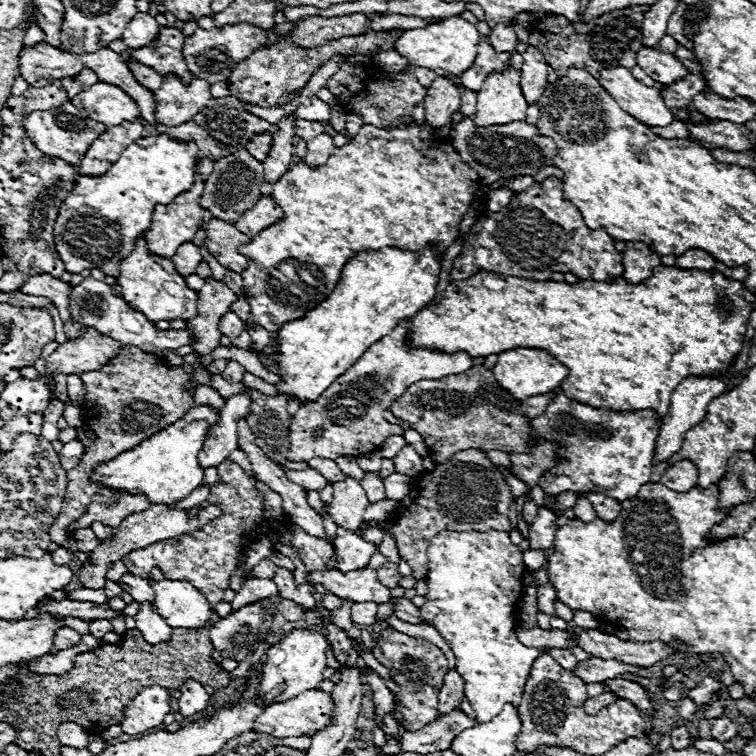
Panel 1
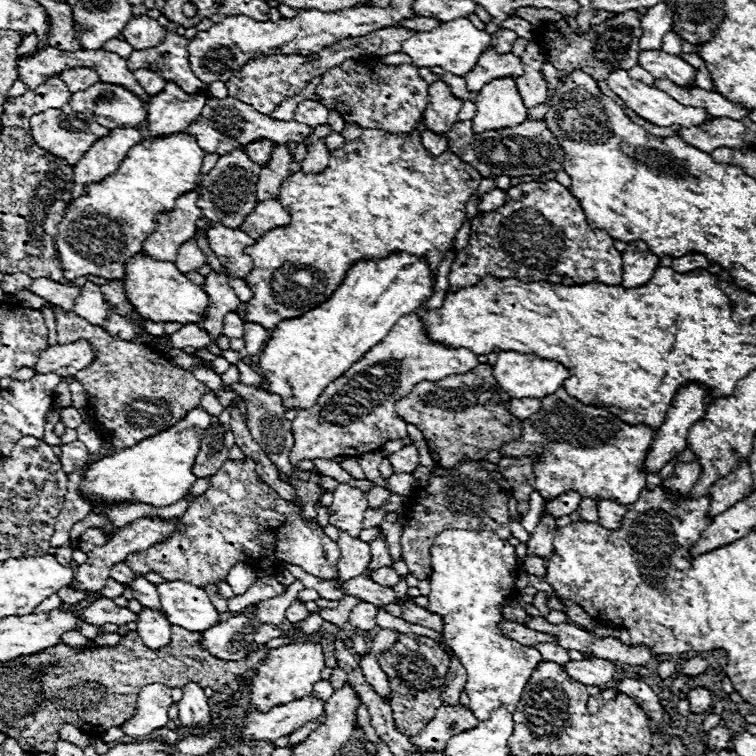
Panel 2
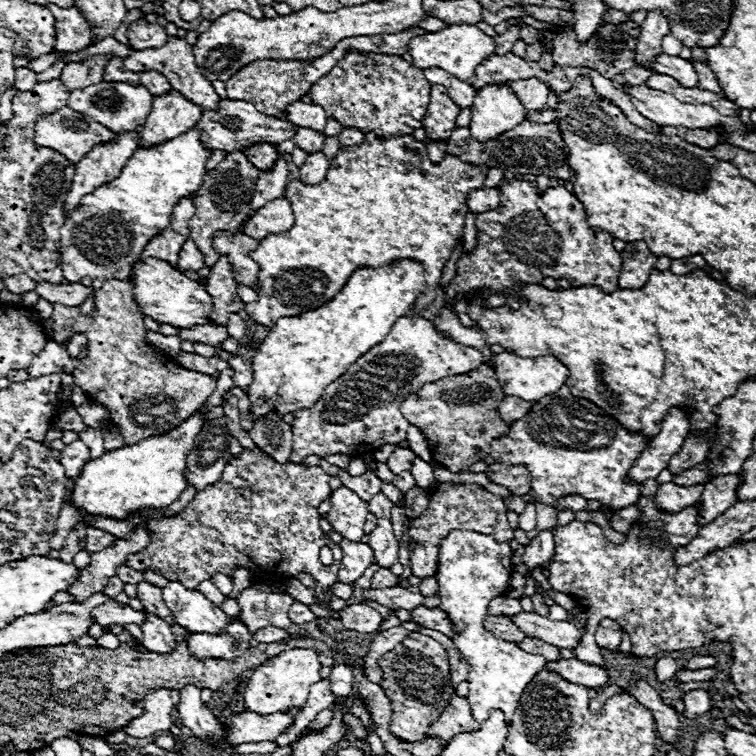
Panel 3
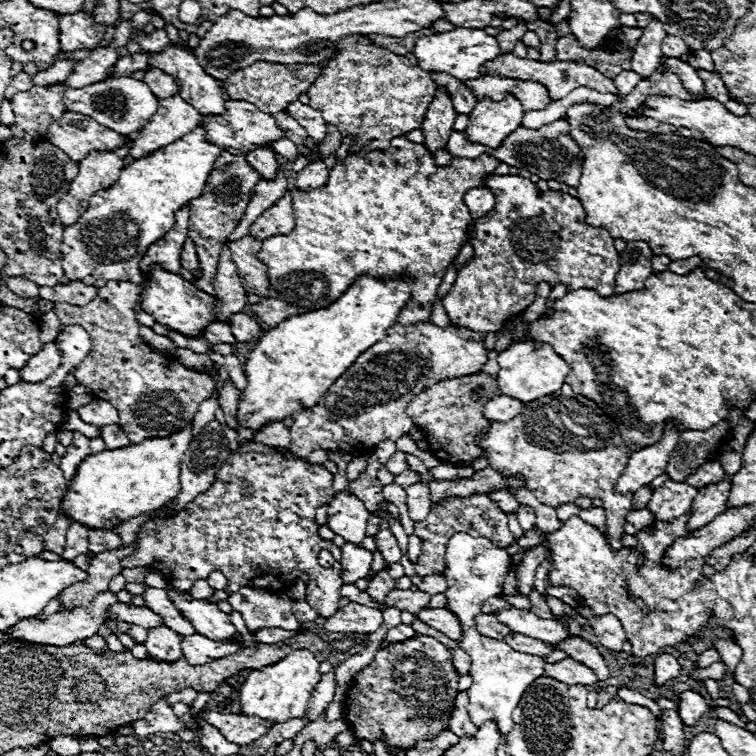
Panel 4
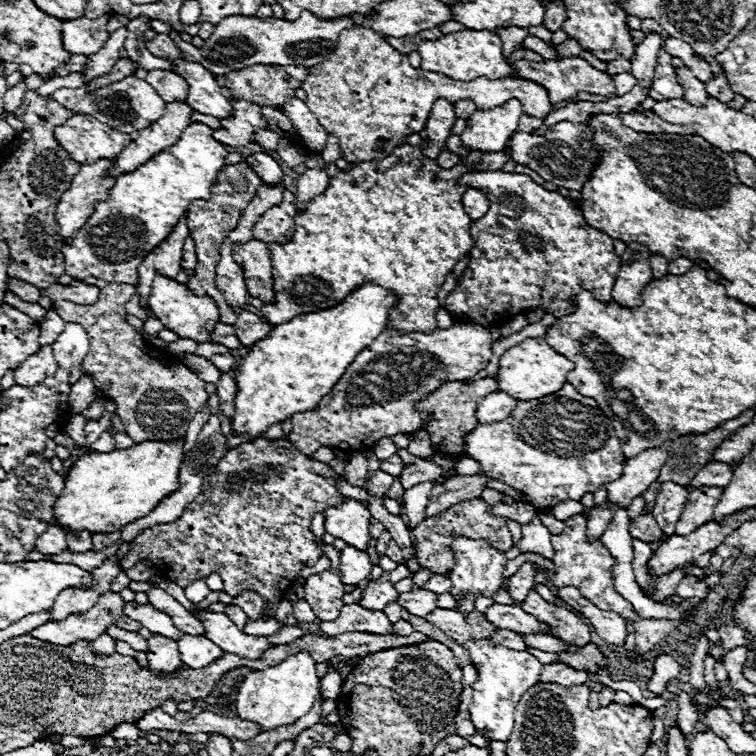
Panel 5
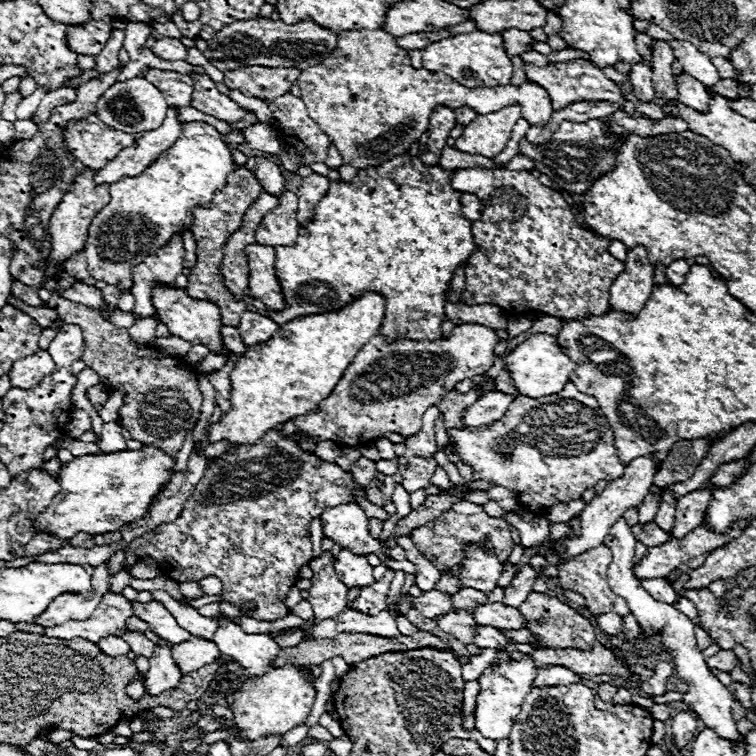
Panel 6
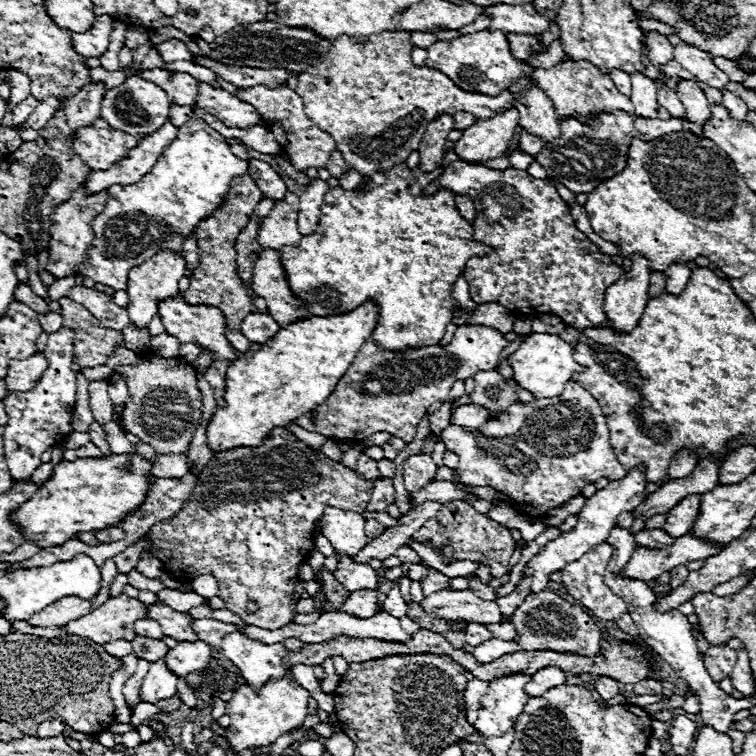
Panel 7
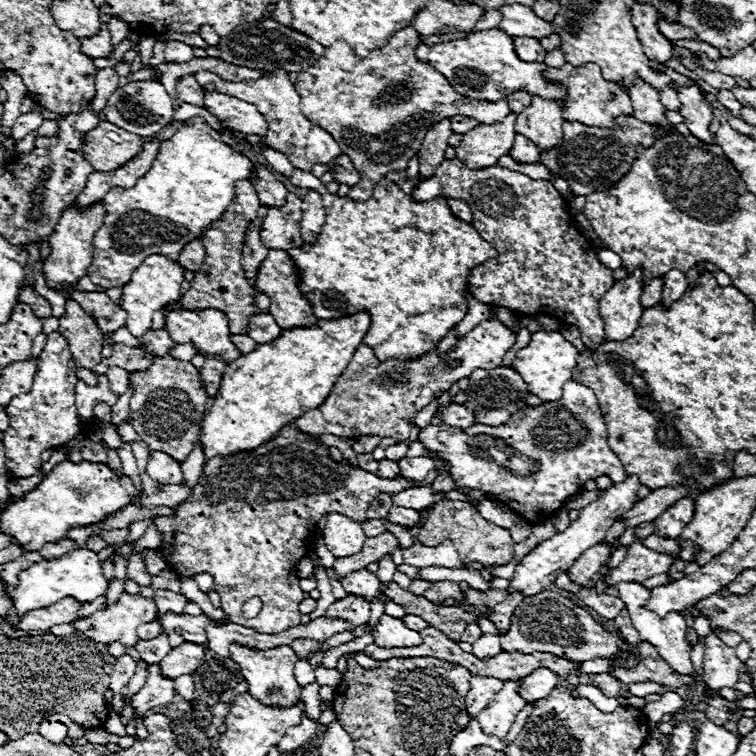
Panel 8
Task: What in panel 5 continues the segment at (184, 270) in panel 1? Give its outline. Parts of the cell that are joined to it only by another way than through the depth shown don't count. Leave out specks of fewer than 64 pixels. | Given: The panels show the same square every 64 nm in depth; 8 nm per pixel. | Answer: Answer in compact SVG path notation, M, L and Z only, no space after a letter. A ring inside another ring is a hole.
M188 236L188 240L184 242L184 260L182 260L182 268L184 270L194 270L196 268L196 250L194 250L194 240Z

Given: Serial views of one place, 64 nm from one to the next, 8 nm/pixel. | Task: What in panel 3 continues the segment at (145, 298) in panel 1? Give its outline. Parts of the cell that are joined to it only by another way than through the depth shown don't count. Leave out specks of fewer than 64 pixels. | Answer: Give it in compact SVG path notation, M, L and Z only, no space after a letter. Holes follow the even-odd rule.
M146 260L132 266L132 280L134 296L140 312L144 316L154 318L158 324L172 324L176 328L190 328L194 324L208 324L212 298L204 290L204 284L186 278L180 270L172 268L168 262L162 260Z

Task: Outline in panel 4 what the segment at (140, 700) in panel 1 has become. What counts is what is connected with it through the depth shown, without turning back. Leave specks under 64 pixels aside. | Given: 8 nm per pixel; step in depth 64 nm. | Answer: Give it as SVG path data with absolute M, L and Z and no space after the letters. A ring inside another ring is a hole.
M162 696L158 702L152 704L152 708L146 712L144 718L136 720L130 724L134 730L134 736L138 738L148 738L152 734L160 734L160 732L176 732L180 728L186 728L186 724L182 724L172 710L172 706L168 704L166 696Z

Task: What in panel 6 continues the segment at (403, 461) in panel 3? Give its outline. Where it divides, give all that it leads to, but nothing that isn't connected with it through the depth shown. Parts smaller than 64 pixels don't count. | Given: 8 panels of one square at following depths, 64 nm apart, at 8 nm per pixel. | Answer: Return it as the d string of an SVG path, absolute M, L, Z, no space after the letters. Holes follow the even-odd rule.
M394 458L394 460L378 460L376 470L386 474L386 476L394 476L398 472L398 458Z

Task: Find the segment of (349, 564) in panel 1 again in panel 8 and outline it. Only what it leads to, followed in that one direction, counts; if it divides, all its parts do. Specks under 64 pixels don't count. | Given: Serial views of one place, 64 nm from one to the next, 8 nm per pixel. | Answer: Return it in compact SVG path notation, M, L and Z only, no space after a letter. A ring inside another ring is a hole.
M360 568L356 572L350 572L348 576L344 576L342 586L348 594L358 594L358 596L366 596L368 600L374 600L378 594L378 578L374 572Z

